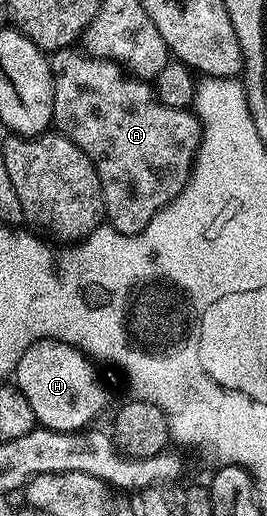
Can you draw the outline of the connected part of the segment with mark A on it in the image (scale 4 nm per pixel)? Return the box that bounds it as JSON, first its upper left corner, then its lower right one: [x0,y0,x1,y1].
[50,47,201,235]

